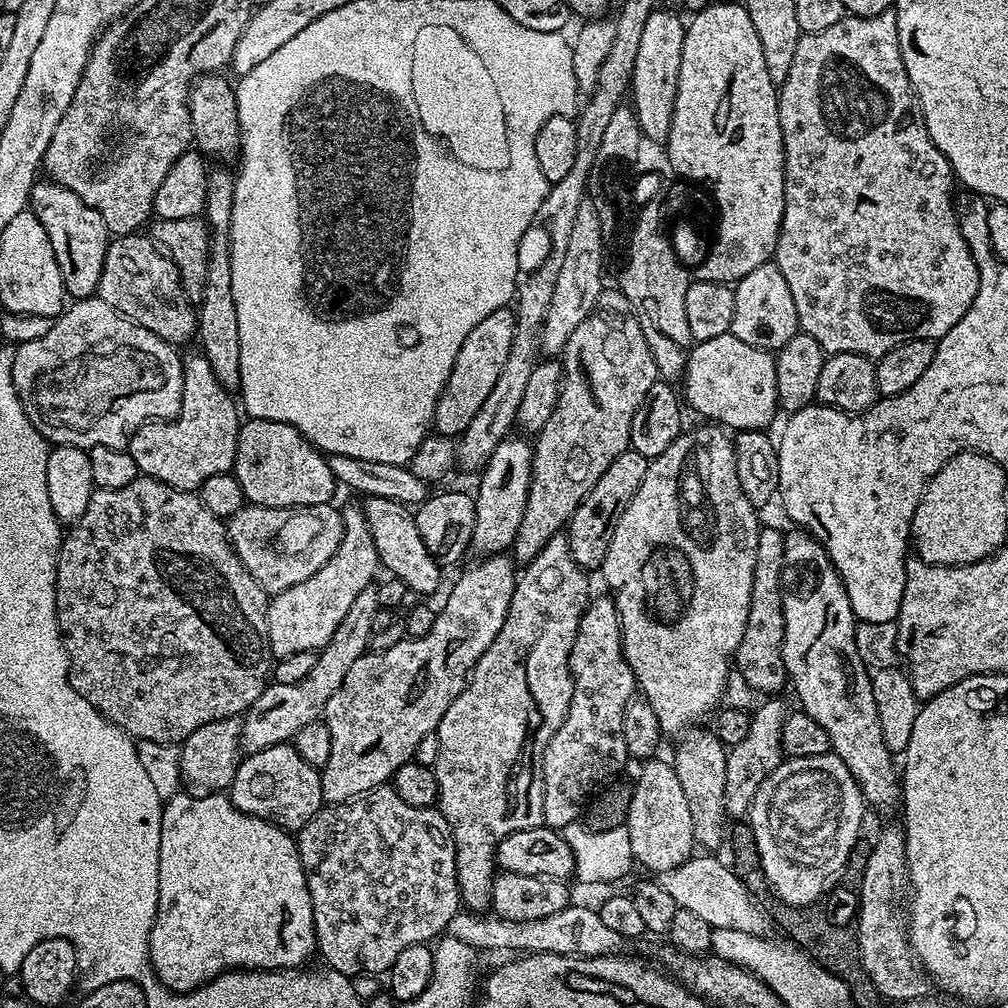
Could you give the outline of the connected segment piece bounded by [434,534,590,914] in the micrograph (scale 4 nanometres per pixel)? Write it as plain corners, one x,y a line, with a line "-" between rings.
559,534
548,540
546,546
528,564
523,565
522,571
516,577
516,589
510,598
510,610
506,614
506,622
502,622
502,630
498,630
498,638
490,642
486,654
472,668
472,674
468,677
468,687
450,702
450,710
442,714
442,722
438,722
436,727
436,737
438,738
438,758
434,765
434,771
438,778
438,810
446,818
446,822
452,828
452,840
456,844
456,877
460,887
460,898
465,909
484,914
492,906
492,882
493,873
488,873
488,863
493,863
496,855
496,847
500,845
501,840
505,840
510,834
518,830
537,827
536,812
528,812
524,808
524,788
531,788
528,784
528,761
532,762
532,748
545,748
550,738
562,726
566,714
570,710
570,698
572,697
572,671
570,670
570,654
574,646
574,638
578,634
580,620
584,617
584,611
587,610
590,603
588,596
588,576
589,573
581,568
568,549
567,535

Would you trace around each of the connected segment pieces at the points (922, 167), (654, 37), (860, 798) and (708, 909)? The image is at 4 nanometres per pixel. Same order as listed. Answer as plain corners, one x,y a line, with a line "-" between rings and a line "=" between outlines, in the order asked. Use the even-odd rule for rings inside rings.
889,10
877,16
853,16
846,14
840,21
834,23
834,26
829,26
826,30
820,30
818,33
803,33
798,42
798,50
794,50
794,63
790,65
790,74
786,74
786,82
779,85
778,95
780,98
778,118
782,126
782,142
784,143
784,213
782,214
782,222
780,223
780,237
776,243
774,263
778,266
778,270
782,270
782,278
786,278
786,283
790,285
790,294
794,297
794,307
798,310
800,331
810,334
810,338
814,338
814,342
818,342
818,346
822,346
822,350
826,354
841,352
842,354
862,354
869,358
885,356
887,352
894,350
894,346
898,346
907,340
930,340
933,342
941,340
958,322
958,318
962,318
962,314
966,314
966,310
970,310
970,306
978,294
980,267
977,266
976,260
972,256
972,248
966,246
966,238
962,238
962,230
958,226
956,205
954,203
954,187
952,188
952,184
954,185
952,167
942,154
942,150
938,150
934,146
934,142
926,130
926,122
920,109
920,103
916,100
916,94
912,90
912,83
904,69
902,50
898,42
898,26
896,25
895,11
=
664,6
646,18
646,27
638,41
638,58
634,58
630,104
636,109
640,135
645,141
663,145
670,134
670,122
674,118
674,102
678,98
678,74
682,70
682,42
685,21
679,20
=
827,752
818,758
788,758
781,762
774,770
774,774
770,774
770,778
766,778
766,782
762,782
762,786
758,790
758,794
754,798
754,802
750,806
746,817
746,823
754,830
754,842
758,842
760,865
764,871
764,877
768,883
771,895
784,904
789,904
795,908
814,904
817,900
821,899
837,883
838,877
848,866
848,859
852,853
852,848
862,836
860,827
864,824
864,812
866,813
864,795
860,792
858,782
850,774
850,770
846,770
842,758
838,758
832,752
=
693,854
681,865
663,873
658,883
674,898
677,908
685,908
698,914
703,922
722,930
742,930
755,936
771,937
774,932
772,917
769,916
760,901
750,895
746,886
732,872
727,863
724,864
716,854

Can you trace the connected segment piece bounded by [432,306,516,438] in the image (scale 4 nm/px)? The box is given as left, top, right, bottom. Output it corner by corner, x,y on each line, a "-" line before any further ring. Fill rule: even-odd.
505,306
494,310
494,314
486,314
486,318
466,334
466,342
462,342
462,350
458,350
458,358
454,358
454,370
450,370
450,378
434,410
432,428
439,435
459,438
464,435
466,426
474,422
474,414
482,410
482,402
486,402
490,390
494,390
498,374
502,374
502,366
506,366
506,358
510,358
510,342
514,342
515,329
516,313

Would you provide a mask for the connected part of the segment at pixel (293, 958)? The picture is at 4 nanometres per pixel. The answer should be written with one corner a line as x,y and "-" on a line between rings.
181,790
177,796
167,797
162,810
162,830
160,831
160,861
158,862
158,910
154,926
148,935
148,963
157,978
171,992
193,992
208,984
214,977
233,970
296,970
307,962
317,951
316,931
314,930
314,910
310,902
310,890
306,886
306,874
302,870
300,855
296,849
293,833
263,820
246,814
232,805
227,795
193,796

